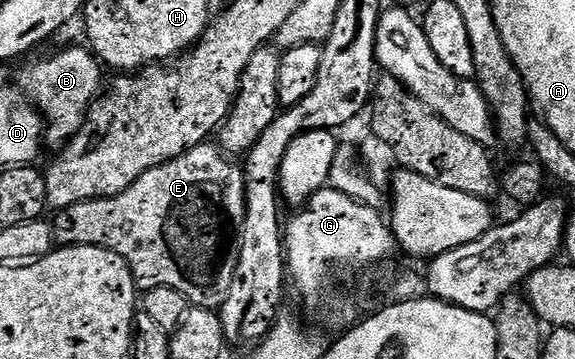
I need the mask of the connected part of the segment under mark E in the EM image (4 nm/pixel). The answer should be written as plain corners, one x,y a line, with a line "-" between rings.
203,143
192,147
187,153
172,159
168,163
157,165
148,171
144,171
144,175
140,175
140,179
136,179
136,183
132,183
132,187
128,187
120,195
92,199
84,203
76,203
67,209
57,210
53,214
54,217
52,217
55,242
62,247
68,245
95,245
101,249
111,249
113,253
120,255
128,263
139,290
145,291
156,287
168,287
169,289
180,291
180,295
184,295
191,306
199,309
221,310
224,299
228,299
228,291
232,291
232,283
234,282
236,267
240,259
242,228
246,218
246,174
241,164
233,165
229,160
233,161
217,144

